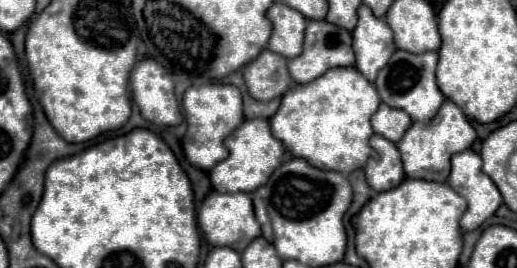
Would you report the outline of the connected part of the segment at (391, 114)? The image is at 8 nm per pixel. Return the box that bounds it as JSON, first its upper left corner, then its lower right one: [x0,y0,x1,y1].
[371,103,413,143]

